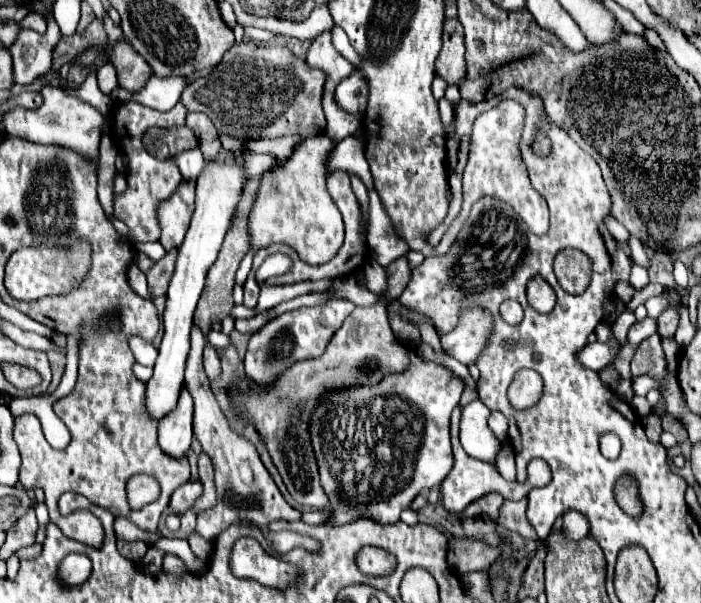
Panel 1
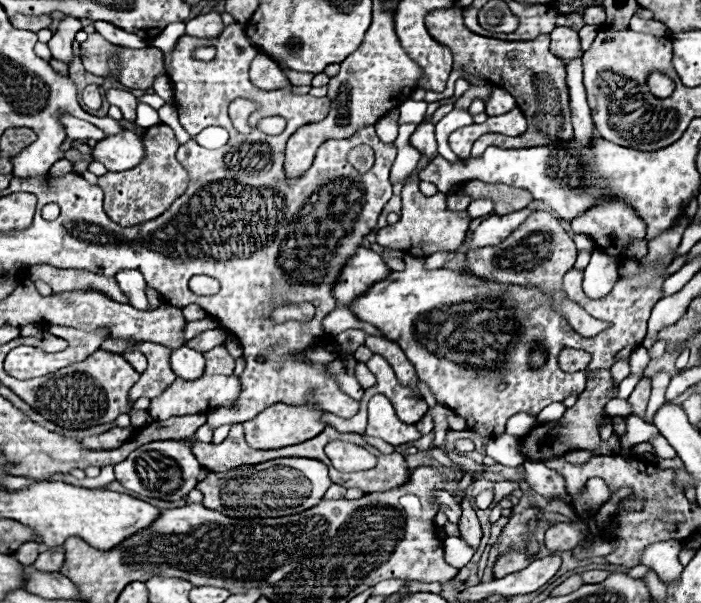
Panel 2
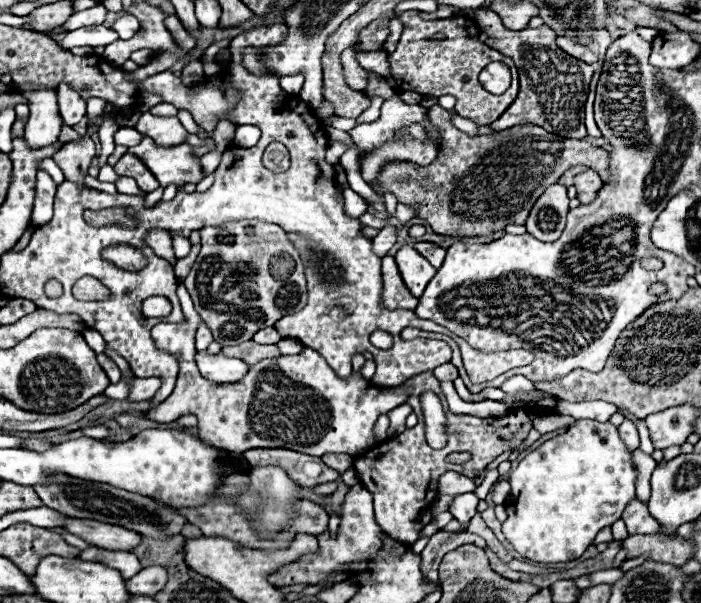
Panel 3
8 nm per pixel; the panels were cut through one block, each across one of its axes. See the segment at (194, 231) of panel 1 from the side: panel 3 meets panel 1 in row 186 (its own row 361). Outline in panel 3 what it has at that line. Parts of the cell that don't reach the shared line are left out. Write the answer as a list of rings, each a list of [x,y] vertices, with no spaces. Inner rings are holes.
[[[196,354],[198,368],[204,378],[212,382],[236,382],[248,372],[248,366],[238,358],[226,358],[224,354]]]

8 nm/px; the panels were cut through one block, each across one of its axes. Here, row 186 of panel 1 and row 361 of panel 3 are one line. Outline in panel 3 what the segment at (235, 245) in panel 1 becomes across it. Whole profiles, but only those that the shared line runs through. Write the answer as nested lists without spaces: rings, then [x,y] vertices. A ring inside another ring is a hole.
[[[248,340],[244,344],[238,344],[238,346],[224,346],[222,354],[226,354],[227,357],[240,358],[250,366],[256,364],[256,360],[262,360],[264,356],[280,356],[276,344],[262,346],[262,344],[256,344],[252,340]]]

